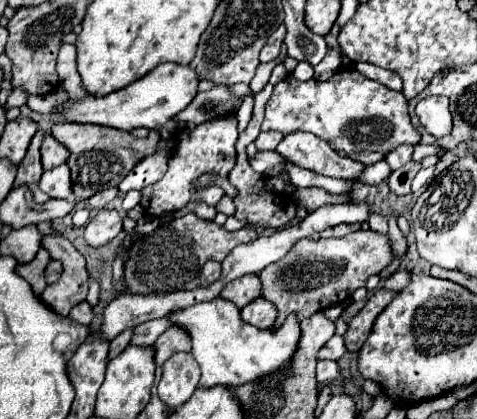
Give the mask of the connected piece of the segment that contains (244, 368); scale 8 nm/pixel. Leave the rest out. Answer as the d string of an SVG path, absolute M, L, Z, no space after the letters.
M222 298L174 310L168 318L174 326L180 326L190 336L192 356L196 358L202 370L198 388L238 386L286 366L290 362L290 356L294 356L292 352L298 346L300 336L296 316L288 316L286 324L278 330L262 332L250 324L244 324L238 308L234 308L234 304Z

